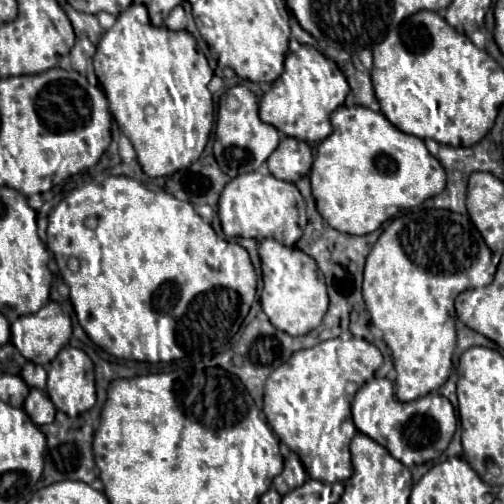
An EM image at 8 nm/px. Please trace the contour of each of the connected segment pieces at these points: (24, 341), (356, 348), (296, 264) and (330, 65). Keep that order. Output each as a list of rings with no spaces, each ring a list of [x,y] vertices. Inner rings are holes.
[[[50,301],[38,313],[12,323],[12,343],[32,363],[48,365],[72,335],[70,315]]]
[[[322,339],[314,347],[300,349],[278,369],[270,373],[264,387],[264,415],[272,431],[278,435],[282,443],[286,443],[304,463],[306,473],[312,479],[324,481],[324,483],[336,483],[346,481],[352,475],[352,463],[350,463],[350,441],[356,435],[356,425],[352,425],[352,413],[350,403],[356,395],[358,387],[366,381],[374,379],[376,369],[382,365],[382,353],[378,347],[364,339]]]
[[[274,239],[260,241],[258,247],[260,261],[262,261],[262,295],[260,305],[262,311],[268,315],[276,329],[288,335],[306,335],[308,331],[316,329],[322,323],[322,317],[328,309],[328,295],[324,279],[316,267],[316,261],[296,247],[286,247]]]
[[[302,45],[298,53],[288,53],[284,61],[284,73],[272,83],[272,87],[262,95],[260,119],[274,125],[288,137],[316,143],[332,133],[330,113],[344,105],[350,87],[338,65],[324,57],[318,49]]]

